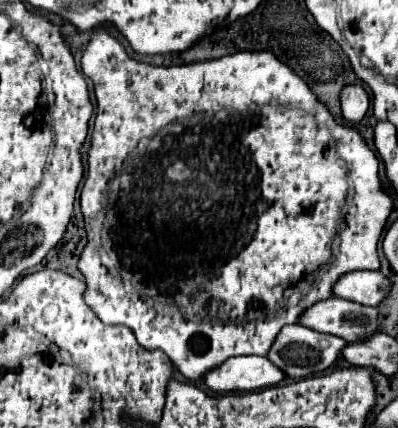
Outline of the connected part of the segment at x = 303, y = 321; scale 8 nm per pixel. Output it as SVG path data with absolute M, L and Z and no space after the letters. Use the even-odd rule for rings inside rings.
M327 298L309 306L299 316L299 324L317 332L335 334L347 342L361 340L377 332L377 308L349 302L343 298Z

